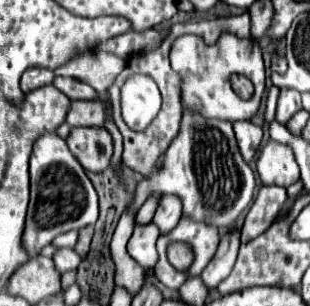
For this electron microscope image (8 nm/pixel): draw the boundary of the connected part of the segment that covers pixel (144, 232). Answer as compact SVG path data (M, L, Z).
M146 223L146 225L136 225L134 233L128 241L128 253L130 257L144 269L144 271L152 271L156 261L158 261L158 253L156 253L156 239L158 239L158 227L154 223Z

